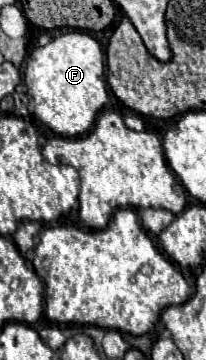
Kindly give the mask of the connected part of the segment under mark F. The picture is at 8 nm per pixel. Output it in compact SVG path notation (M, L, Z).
M69 30L54 37L48 45L33 49L26 59L23 80L30 95L28 109L31 115L62 137L78 137L88 133L94 127L98 111L108 101L104 51L86 31Z

